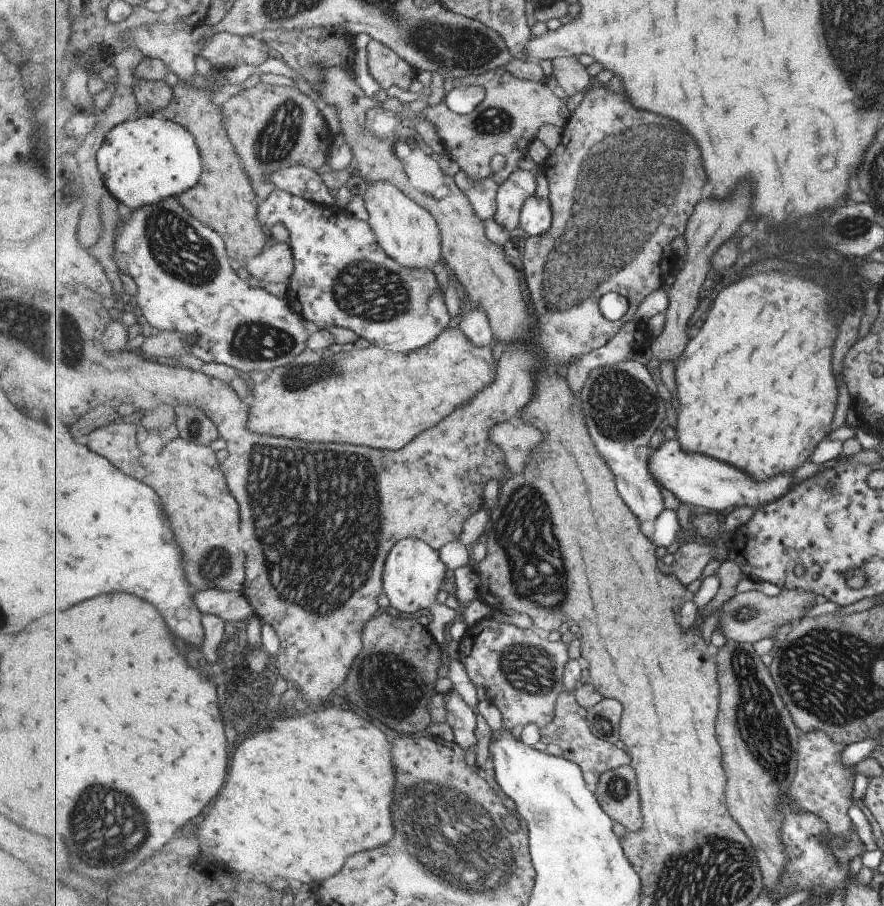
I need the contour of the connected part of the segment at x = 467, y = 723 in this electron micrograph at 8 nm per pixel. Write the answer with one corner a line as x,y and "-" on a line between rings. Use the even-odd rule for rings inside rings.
451,691
447,693
447,718
450,728
453,730
455,742
475,754
477,738
475,738
475,728
477,720
475,720
475,712
469,704
457,693

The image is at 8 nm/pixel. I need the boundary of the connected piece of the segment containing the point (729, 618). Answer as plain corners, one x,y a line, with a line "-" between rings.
801,588
797,590
781,589
777,596
769,596
758,590
743,592
743,594
730,598
719,608
721,630
728,640
754,644
763,638
771,639
775,630
780,626
787,624
793,626
803,619
803,616
809,616
810,610
822,601
824,600
817,594
809,590
801,590

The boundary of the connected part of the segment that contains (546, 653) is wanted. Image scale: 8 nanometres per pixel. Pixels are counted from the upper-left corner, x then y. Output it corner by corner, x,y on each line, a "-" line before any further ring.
489,616
479,620
477,628
479,633
473,635
472,640
469,639
469,634
466,634
460,643
459,660
464,665
470,680
475,686
487,689
489,701
500,707
509,730
514,731
515,728
527,724
535,724
539,728
549,726
555,718
555,702
559,694
566,691
564,674
570,661
567,644
560,640
554,642
548,640
544,633
534,627
523,629
517,624
497,622

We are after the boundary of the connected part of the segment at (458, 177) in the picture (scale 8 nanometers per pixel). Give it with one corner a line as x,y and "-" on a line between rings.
458,170
453,178
455,178
455,184
459,186
459,190
471,200
473,208
481,220
485,222
491,218
495,219
500,184
494,178
475,181
462,170

